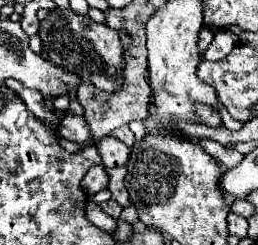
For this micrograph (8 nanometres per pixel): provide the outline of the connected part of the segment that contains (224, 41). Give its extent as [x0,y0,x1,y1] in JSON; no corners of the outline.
[204,31,240,61]

